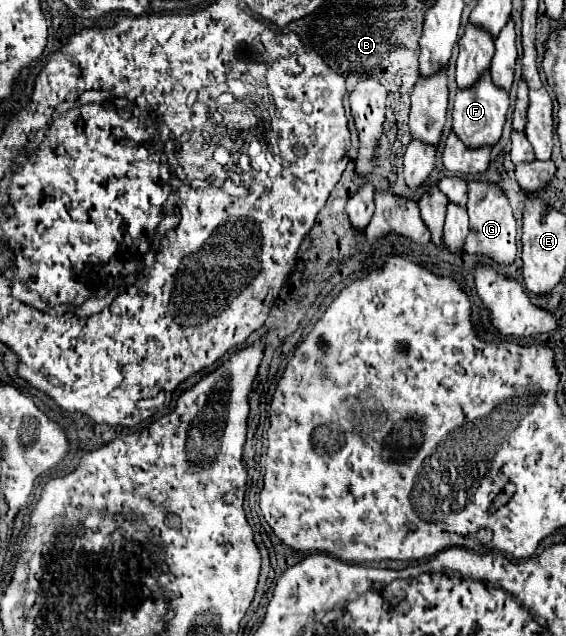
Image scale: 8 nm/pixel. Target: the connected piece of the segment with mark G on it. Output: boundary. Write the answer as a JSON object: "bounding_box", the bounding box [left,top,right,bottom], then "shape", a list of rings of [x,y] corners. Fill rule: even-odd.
{"bounding_box":[465,180,517,264],"shape":[[[471,180],[467,192],[467,212],[469,212],[469,236],[465,238],[465,252],[469,254],[483,254],[499,264],[511,264],[517,254],[515,246],[515,216],[511,204],[501,190],[499,184]]]}

